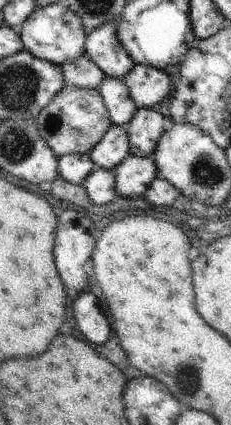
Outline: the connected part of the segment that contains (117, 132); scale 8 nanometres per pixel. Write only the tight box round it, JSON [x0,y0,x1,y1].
[91,124,130,171]

